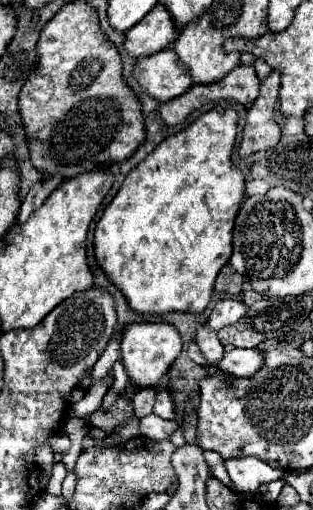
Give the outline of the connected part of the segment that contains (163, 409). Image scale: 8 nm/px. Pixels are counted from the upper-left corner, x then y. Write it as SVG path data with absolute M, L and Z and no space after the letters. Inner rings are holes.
M162 388L156 396L154 402L154 414L158 414L160 418L174 418L174 404L170 400L170 394L166 388Z

